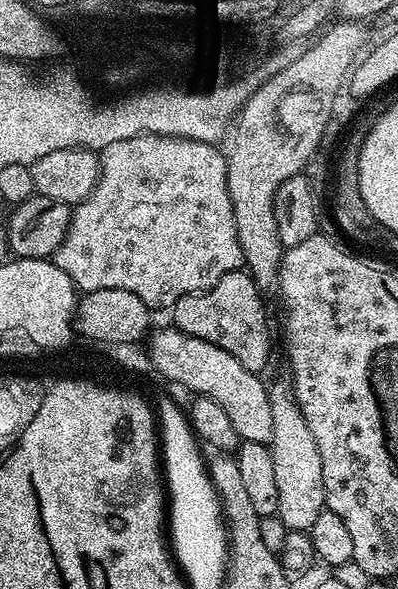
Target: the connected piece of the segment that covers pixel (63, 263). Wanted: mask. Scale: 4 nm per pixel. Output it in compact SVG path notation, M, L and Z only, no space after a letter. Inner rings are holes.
M138 135L129 137L129 141L117 141L114 145L104 147L97 155L99 178L95 181L93 193L82 203L74 204L71 219L67 222L67 232L61 245L55 251L53 262L65 271L75 282L80 292L86 293L97 289L129 289L145 301L152 309L158 307L170 308L183 295L196 295L198 291L208 291L225 273L233 273L244 266L241 241L237 237L237 221L233 217L233 201L229 197L227 184L226 154L213 143L193 141L192 139L178 139L168 135Z

